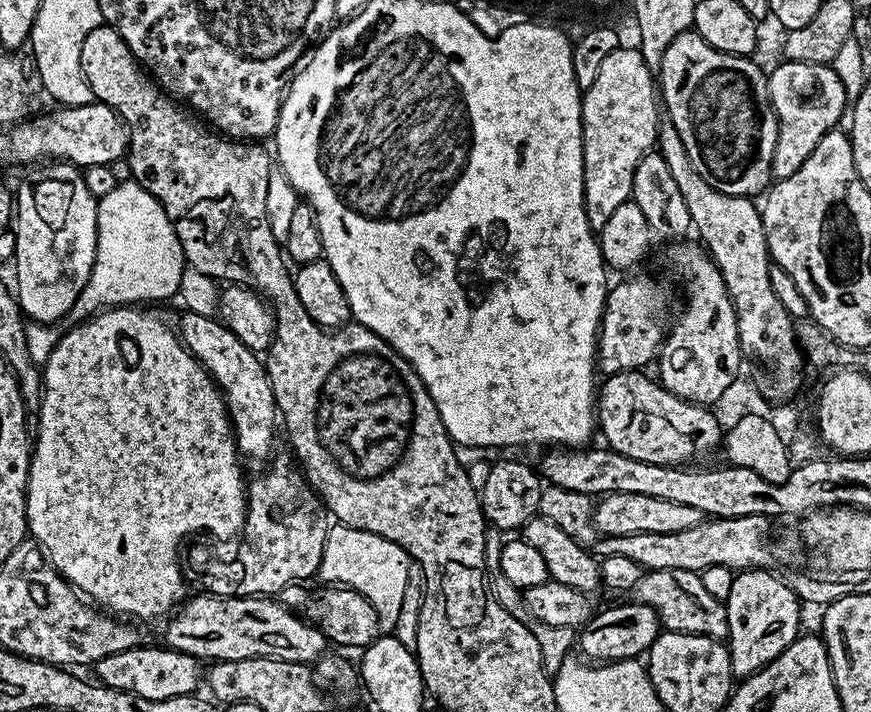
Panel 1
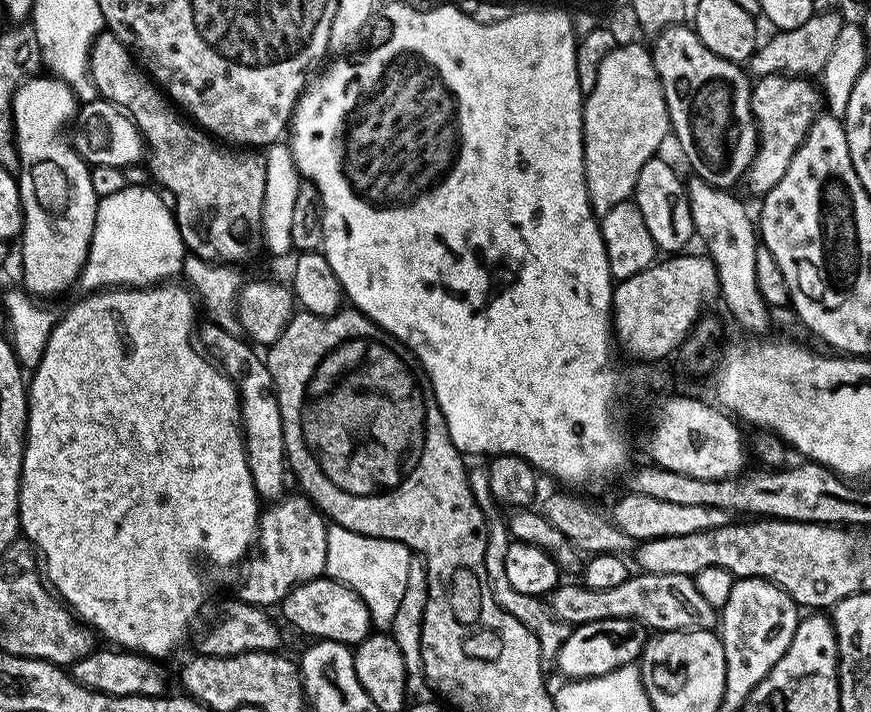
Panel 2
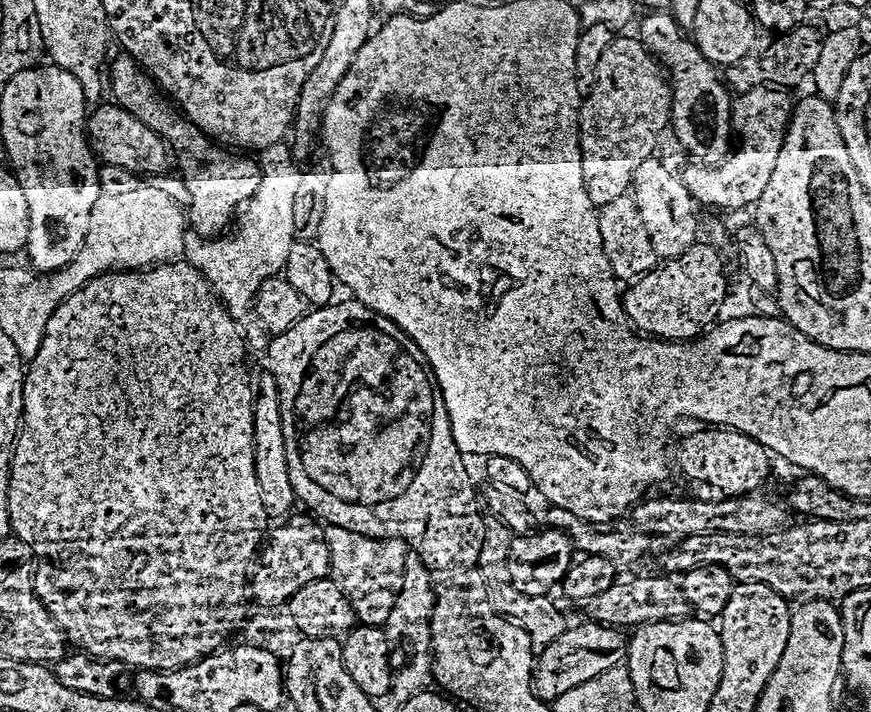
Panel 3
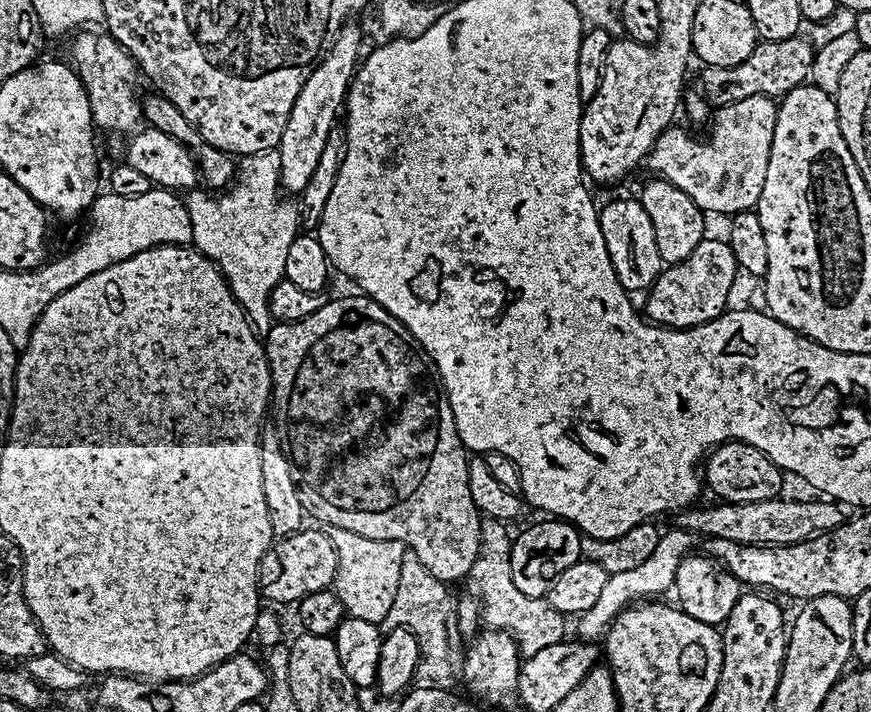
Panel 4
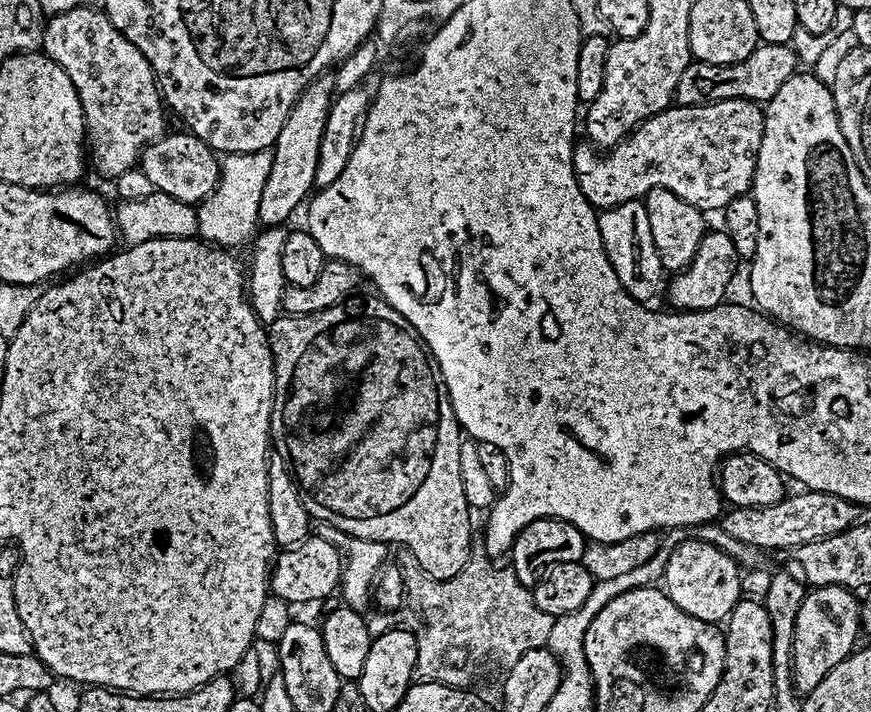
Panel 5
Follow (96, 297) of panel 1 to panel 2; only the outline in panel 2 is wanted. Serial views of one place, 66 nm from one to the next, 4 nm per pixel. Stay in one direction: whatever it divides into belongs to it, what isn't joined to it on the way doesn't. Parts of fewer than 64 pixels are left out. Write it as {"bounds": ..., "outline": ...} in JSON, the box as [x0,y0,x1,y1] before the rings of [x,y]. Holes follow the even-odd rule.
{"bounds":[78,186,244,337],"outline":[[[129,186],[118,194],[99,197],[92,245],[88,251],[88,261],[80,271],[78,281],[81,293],[91,294],[117,286],[121,288],[155,286],[179,277],[176,275],[184,264],[184,272],[189,280],[187,283],[198,297],[203,315],[205,312],[208,315],[205,317],[211,323],[222,326],[222,330],[227,330],[229,334],[243,337],[244,327],[236,317],[237,269],[226,264],[214,264],[200,256],[186,255],[184,239],[169,201],[155,187],[152,188]]]}

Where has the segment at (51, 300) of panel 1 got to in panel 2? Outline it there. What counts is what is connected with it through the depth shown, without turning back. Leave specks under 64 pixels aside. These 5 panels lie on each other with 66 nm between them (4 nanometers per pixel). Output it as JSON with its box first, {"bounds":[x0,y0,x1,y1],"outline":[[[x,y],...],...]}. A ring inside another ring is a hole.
{"bounds":[12,74,98,298],"outline":[[[51,74],[25,80],[14,94],[12,127],[24,211],[20,264],[24,267],[23,287],[37,298],[60,296],[71,284],[73,287],[92,245],[98,203],[92,170],[76,151],[69,133],[64,133],[75,121],[77,111],[78,101],[71,86]]]}

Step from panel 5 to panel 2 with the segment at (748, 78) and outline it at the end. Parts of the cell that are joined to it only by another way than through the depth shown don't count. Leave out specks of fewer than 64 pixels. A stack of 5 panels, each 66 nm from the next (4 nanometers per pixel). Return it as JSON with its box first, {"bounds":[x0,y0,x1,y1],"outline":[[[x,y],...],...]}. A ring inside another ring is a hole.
{"bounds":[746,10,844,78],"outline":[[[835,10],[828,12],[817,11],[802,26],[794,26],[794,30],[785,32],[777,31],[768,41],[761,43],[752,57],[746,62],[746,68],[753,77],[761,76],[803,76],[805,78],[816,78],[821,75],[837,45],[838,34],[841,33],[844,17]]]}

